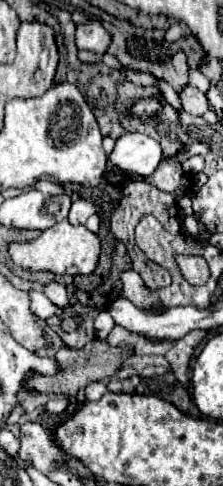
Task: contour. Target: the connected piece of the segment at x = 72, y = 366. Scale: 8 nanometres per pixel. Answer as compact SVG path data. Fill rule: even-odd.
M93 340L89 342L85 348L81 350L73 350L73 348L57 348L55 352L55 362L57 362L57 374L53 376L45 376L41 372L35 372L31 374L27 380L25 380L25 388L27 390L35 390L39 394L75 394L79 388L85 388L89 382L95 382L95 380L105 380L109 376L113 376L119 368L121 368L121 362L131 354L131 350L127 348L111 348L105 340Z

